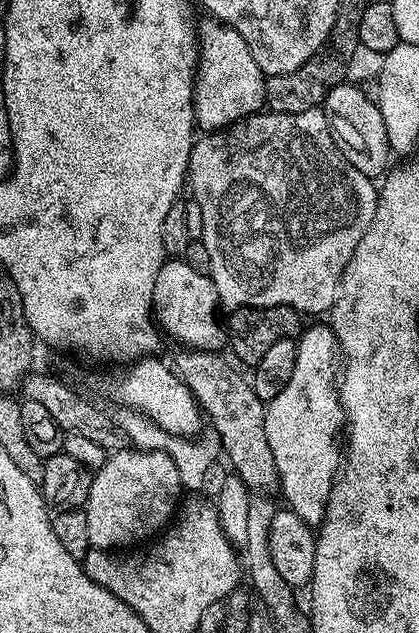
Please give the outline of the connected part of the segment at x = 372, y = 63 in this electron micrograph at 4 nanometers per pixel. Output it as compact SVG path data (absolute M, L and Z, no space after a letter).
M358 45L355 53L351 53L351 61L347 61L345 77L348 81L332 87L326 93L323 104L323 110L329 116L329 128L337 142L337 148L351 165L355 165L355 169L359 169L359 173L370 177L377 177L377 174L380 176L386 170L387 125L383 125L383 113L379 113L377 104L367 101L367 97L363 97L363 93L359 93L355 85L359 81L367 81L370 77L379 78L383 73L384 61L383 53L375 53L375 49Z

